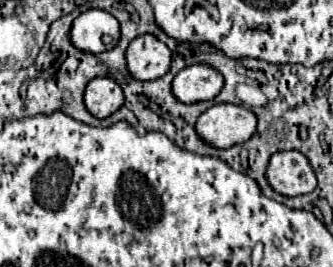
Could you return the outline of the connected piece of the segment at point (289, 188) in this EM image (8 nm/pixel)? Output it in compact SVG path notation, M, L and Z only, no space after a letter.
M299 150L277 152L269 160L267 180L283 196L301 196L317 188L315 172L305 154Z

